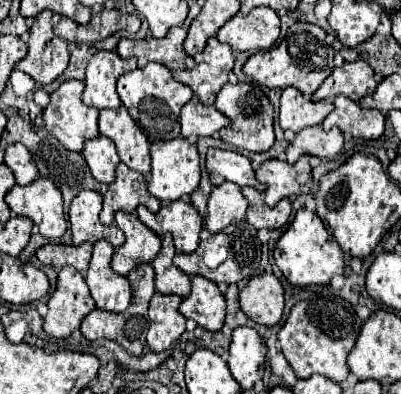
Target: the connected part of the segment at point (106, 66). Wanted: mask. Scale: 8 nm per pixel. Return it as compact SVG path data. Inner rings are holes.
M97 51L85 69L85 91L83 103L97 109L117 109L121 107L121 99L115 91L117 79L135 69L137 59L121 59L115 51Z

